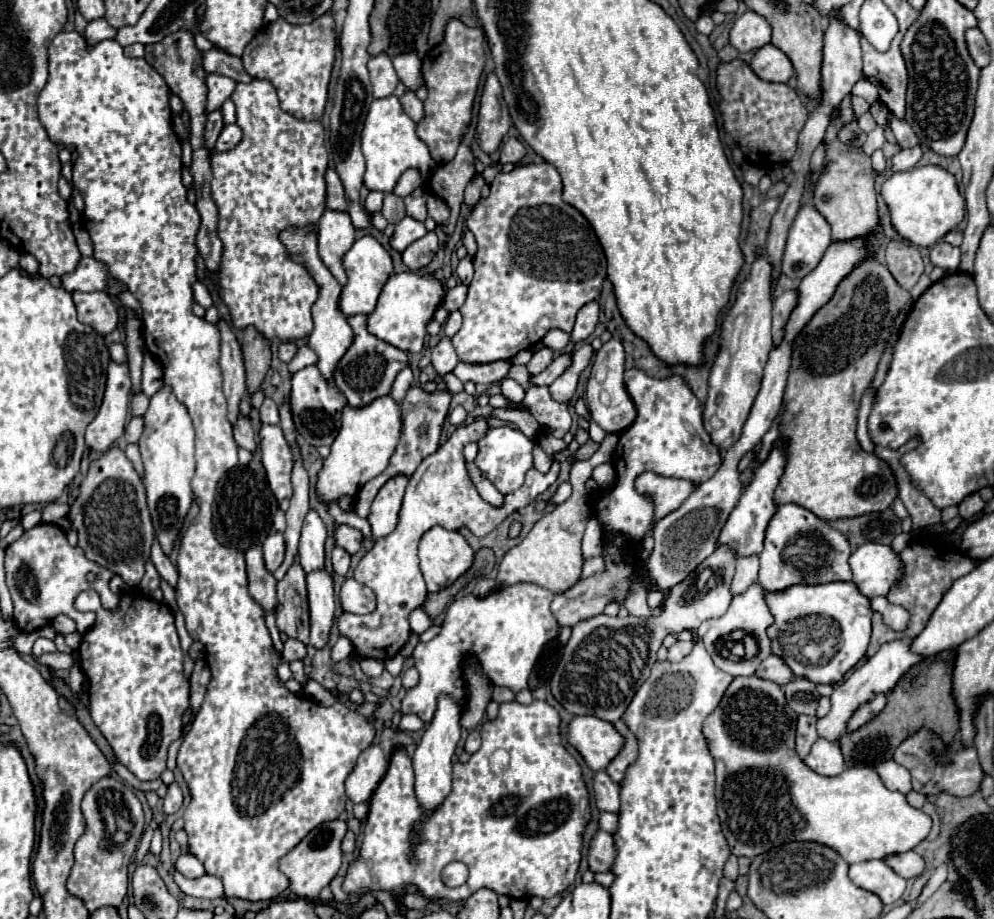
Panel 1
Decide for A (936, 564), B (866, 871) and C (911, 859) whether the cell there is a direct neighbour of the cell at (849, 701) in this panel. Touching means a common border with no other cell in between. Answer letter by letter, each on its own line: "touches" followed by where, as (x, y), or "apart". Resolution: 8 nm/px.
A: touches (891, 641)
B: apart
C: apart

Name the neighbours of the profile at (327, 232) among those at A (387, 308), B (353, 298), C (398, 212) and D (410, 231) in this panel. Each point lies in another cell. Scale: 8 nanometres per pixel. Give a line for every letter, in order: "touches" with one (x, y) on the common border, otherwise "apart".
A: apart
B: touches (342, 262)
C: apart
D: apart

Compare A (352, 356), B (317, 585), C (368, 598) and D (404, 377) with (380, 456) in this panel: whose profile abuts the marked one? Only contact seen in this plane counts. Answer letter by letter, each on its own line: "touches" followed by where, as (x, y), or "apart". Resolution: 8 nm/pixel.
A: touches (368, 402)
B: apart
C: apart
D: touches (394, 398)

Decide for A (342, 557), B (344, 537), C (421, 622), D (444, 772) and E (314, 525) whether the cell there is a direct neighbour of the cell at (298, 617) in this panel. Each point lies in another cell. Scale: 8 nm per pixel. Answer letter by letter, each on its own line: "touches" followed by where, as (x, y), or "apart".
A: apart
B: apart
C: apart
D: apart
E: touches (302, 567)

